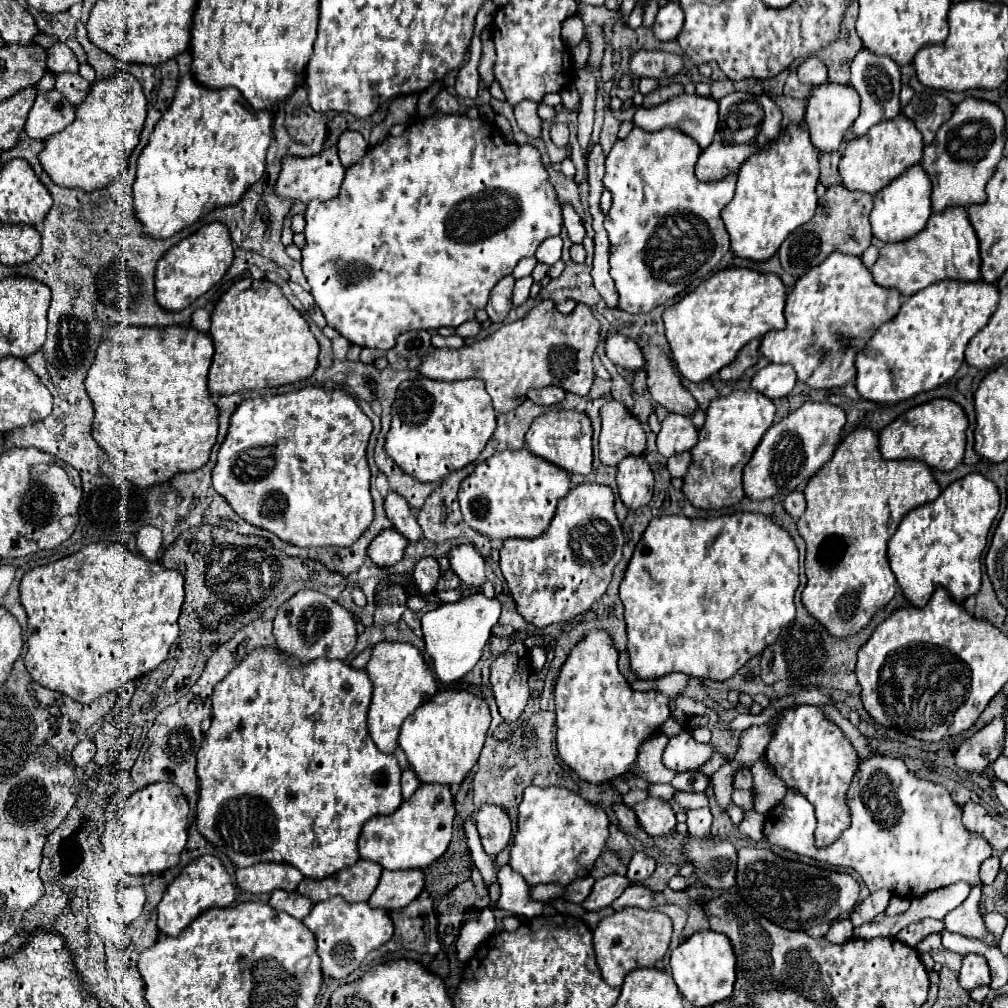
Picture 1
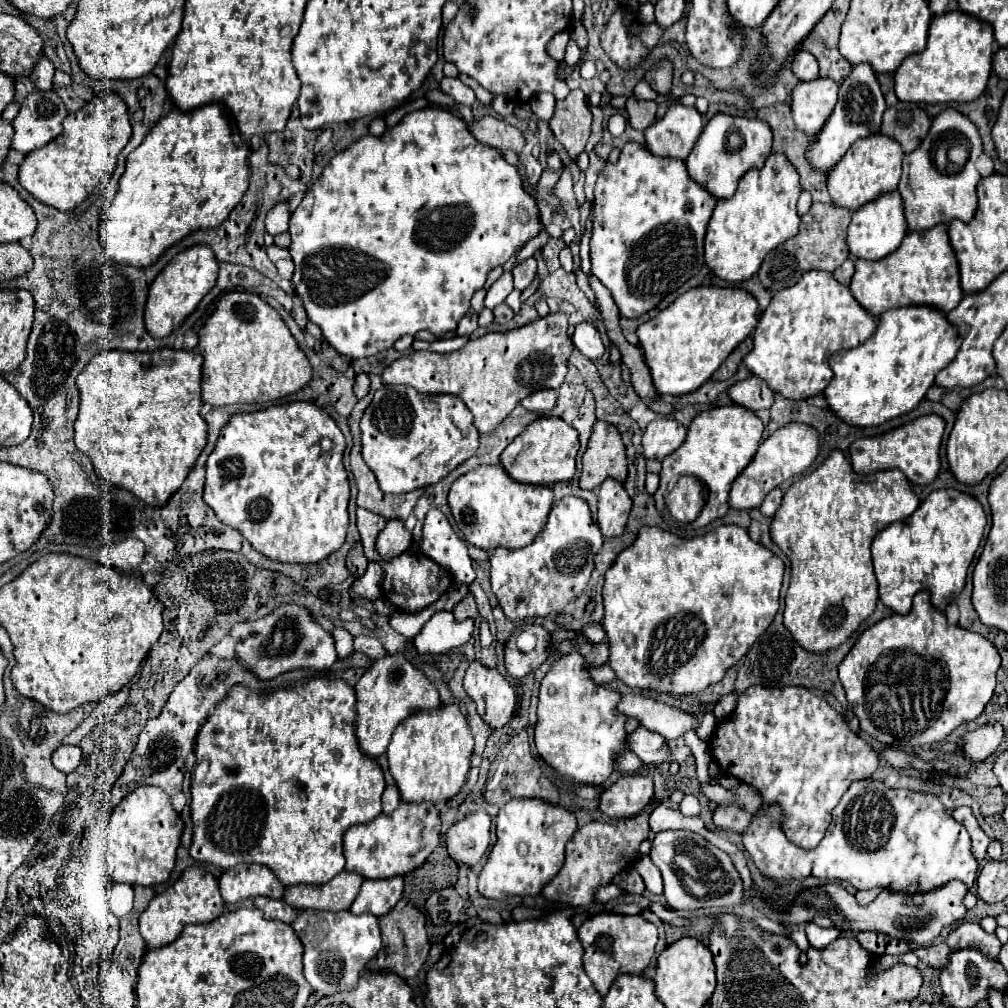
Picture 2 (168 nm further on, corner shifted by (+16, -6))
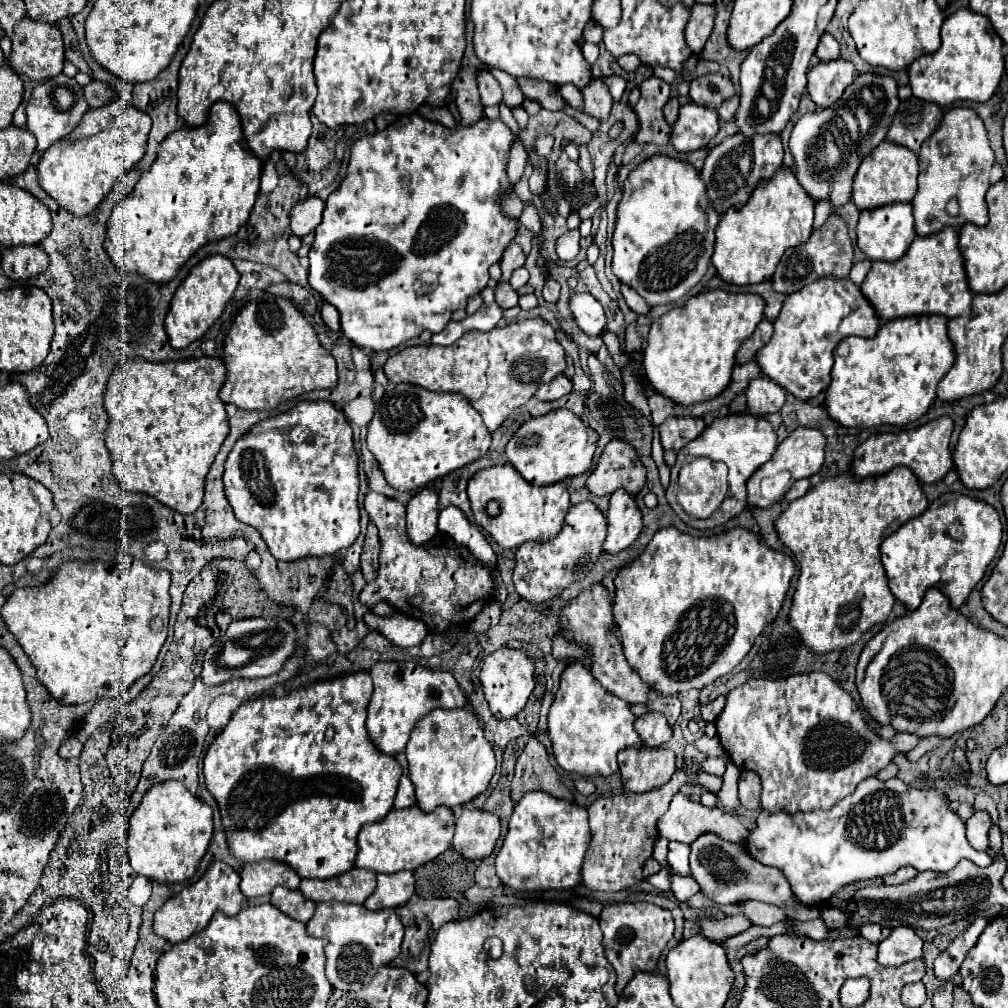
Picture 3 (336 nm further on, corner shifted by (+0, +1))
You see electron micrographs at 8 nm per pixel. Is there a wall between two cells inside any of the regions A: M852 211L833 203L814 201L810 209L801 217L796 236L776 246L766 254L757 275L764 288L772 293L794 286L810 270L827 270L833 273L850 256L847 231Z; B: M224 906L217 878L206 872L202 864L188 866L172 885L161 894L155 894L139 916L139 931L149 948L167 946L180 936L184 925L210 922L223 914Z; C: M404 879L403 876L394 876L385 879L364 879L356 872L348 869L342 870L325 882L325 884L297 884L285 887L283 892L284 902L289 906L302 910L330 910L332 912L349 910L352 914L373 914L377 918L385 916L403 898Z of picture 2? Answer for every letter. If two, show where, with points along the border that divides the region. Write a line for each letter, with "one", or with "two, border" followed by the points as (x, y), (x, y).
A: one
B: one
C: two, border (365, 879), (357, 894), (349, 909)

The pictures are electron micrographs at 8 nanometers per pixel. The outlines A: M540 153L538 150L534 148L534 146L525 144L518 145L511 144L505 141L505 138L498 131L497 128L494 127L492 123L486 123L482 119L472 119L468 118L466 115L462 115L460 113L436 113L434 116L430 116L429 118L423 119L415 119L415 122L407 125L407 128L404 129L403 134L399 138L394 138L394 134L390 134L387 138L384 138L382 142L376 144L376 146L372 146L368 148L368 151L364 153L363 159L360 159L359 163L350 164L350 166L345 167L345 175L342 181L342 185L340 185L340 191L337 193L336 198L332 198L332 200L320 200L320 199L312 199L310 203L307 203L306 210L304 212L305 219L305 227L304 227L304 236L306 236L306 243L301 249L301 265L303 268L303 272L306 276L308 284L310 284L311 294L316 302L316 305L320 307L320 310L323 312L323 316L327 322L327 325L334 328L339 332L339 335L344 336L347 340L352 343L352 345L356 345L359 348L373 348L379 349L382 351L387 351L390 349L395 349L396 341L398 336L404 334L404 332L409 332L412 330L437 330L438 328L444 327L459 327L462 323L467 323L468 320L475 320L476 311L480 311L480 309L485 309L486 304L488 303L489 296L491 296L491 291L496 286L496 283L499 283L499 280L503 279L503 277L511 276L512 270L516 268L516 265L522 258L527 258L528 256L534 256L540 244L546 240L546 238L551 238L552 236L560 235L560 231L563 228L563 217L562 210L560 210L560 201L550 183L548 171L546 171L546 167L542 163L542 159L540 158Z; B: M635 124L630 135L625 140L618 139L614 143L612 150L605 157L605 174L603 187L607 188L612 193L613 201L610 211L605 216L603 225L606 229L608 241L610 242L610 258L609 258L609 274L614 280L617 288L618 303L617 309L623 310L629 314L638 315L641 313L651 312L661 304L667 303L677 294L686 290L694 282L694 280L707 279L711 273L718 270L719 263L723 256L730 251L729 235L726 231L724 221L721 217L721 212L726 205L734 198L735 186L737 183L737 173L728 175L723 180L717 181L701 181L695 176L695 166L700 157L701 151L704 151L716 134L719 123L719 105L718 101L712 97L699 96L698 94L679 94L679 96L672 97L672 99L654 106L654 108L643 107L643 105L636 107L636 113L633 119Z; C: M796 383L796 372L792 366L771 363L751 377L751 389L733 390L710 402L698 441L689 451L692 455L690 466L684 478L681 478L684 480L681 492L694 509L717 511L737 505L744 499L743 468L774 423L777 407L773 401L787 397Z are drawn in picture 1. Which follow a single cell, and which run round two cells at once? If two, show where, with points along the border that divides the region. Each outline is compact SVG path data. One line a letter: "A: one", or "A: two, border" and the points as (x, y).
A: one
B: two, border (634, 125), (650, 131), (674, 127), (688, 135), (700, 151)
C: two, border (751, 389), (759, 391), (773, 400)

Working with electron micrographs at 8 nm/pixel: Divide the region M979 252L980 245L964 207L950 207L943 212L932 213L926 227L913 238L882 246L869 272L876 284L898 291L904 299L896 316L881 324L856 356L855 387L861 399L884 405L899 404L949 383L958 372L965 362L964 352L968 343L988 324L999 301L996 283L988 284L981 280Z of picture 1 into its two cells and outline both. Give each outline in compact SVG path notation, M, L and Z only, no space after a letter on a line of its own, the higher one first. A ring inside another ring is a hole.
M950 207L943 212L932 213L926 227L913 238L904 242L886 243L879 250L878 259L869 269L876 284L882 288L896 290L902 297L910 297L916 292L932 284L942 281L976 282L981 279L980 274L980 245L974 227L968 219L967 209L964 207Z
M981 279L976 282L942 281L902 299L896 316L881 324L856 356L855 387L858 395L878 404L894 405L949 383L965 362L964 352L968 343L988 324L998 301L996 283L988 284Z

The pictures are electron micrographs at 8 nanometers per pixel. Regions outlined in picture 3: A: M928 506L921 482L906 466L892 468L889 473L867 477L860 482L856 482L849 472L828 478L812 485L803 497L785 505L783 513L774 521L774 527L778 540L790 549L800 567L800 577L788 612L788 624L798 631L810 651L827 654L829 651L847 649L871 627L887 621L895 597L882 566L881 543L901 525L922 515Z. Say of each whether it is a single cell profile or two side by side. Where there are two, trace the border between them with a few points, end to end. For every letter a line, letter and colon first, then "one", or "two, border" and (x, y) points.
A: one

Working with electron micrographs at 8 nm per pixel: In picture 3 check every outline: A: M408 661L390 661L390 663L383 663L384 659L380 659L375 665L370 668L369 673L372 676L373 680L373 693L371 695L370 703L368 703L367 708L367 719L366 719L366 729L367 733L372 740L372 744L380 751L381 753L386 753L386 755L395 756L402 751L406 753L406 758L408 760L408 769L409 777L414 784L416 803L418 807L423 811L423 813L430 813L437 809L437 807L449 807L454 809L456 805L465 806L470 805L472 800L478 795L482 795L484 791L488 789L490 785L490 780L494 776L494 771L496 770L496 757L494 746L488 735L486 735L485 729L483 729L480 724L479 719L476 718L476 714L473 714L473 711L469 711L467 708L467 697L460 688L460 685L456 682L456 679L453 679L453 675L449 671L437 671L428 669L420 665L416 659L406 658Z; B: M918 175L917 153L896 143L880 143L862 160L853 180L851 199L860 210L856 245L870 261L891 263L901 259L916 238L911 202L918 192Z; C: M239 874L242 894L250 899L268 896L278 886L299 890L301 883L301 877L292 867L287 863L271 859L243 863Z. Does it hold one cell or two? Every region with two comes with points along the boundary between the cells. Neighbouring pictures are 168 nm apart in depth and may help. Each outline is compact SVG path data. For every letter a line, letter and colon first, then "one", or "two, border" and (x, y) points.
A: two, border (466, 706), (450, 709), (436, 708), (429, 711), (411, 731), (404, 747), (405, 750)
B: two, border (910, 204), (894, 202), (889, 205), (877, 206), (874, 209), (863, 209), (860, 211)
C: one

